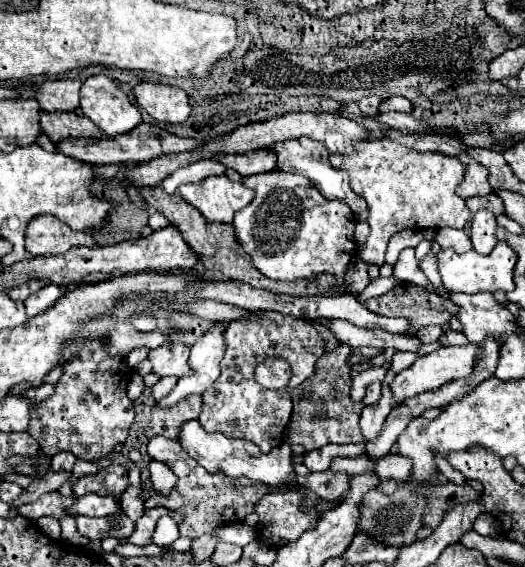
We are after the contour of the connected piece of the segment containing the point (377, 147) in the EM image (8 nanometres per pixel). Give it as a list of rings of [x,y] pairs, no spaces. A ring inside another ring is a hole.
[[[388,138],[360,142],[356,144],[356,150],[362,152],[356,152],[354,156],[330,154],[330,164],[338,170],[348,170],[352,190],[368,202],[368,224],[372,232],[360,252],[360,260],[364,264],[382,266],[388,240],[400,230],[438,230],[443,227],[463,229],[471,219],[471,211],[456,194],[456,186],[464,180],[464,164],[458,158],[432,152],[422,154],[416,150],[408,150],[406,146]],[[388,154],[392,158],[388,158]]]

